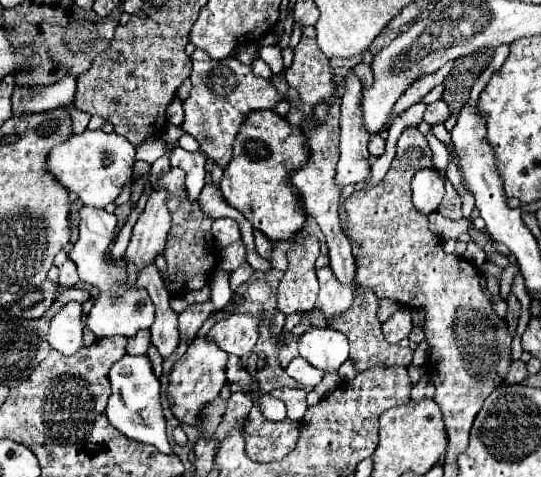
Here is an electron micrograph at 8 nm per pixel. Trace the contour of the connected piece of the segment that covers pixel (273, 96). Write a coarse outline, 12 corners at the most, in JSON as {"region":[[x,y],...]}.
{"region":[[196,49],[182,129],[226,169],[246,117],[282,101],[236,57]]}

